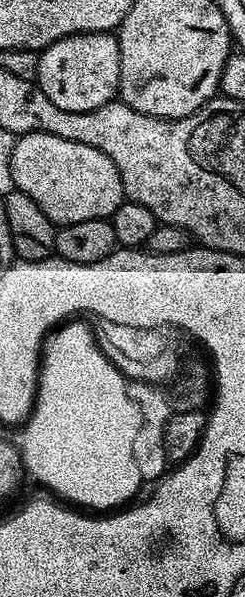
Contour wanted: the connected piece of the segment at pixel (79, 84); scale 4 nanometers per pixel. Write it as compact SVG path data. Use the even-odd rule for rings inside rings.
M114 32L74 33L39 53L37 84L61 111L84 113L116 100L120 71L119 38Z

